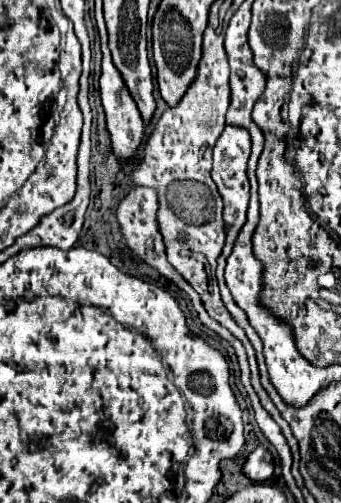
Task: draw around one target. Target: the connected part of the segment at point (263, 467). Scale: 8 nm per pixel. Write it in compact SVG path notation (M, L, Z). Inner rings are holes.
M261 446L255 448L247 456L247 460L243 464L243 474L253 482L267 480L273 474L273 458L271 458L271 454Z

